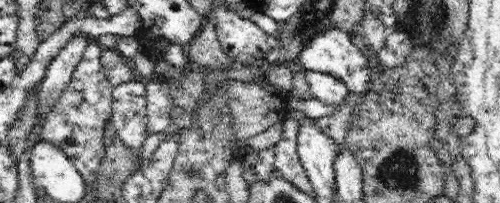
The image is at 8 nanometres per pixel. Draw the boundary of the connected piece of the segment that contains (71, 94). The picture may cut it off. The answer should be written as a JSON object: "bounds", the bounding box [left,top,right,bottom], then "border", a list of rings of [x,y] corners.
{"bounds":[40,43,113,186],"border":[[[97,43],[86,46],[80,63],[74,71],[70,86],[54,103],[52,111],[40,127],[42,140],[53,143],[66,152],[68,159],[75,165],[85,184],[95,186],[97,169],[105,156],[105,125],[111,117],[113,90],[101,67],[101,51],[106,48]]]}

